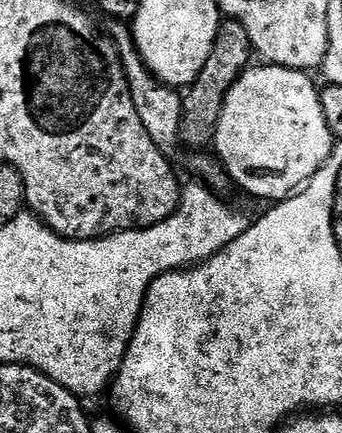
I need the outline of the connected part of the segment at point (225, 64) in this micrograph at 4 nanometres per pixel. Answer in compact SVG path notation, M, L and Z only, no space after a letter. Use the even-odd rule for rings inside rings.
M235 20L221 21L214 34L210 56L206 60L202 72L196 77L194 88L189 89L183 95L184 116L179 119L178 134L182 142L184 138L186 145L193 146L191 148L193 151L200 152L213 145L216 125L222 116L226 96L241 74L249 69L250 63L253 61L251 58L254 58L252 41L243 24Z

